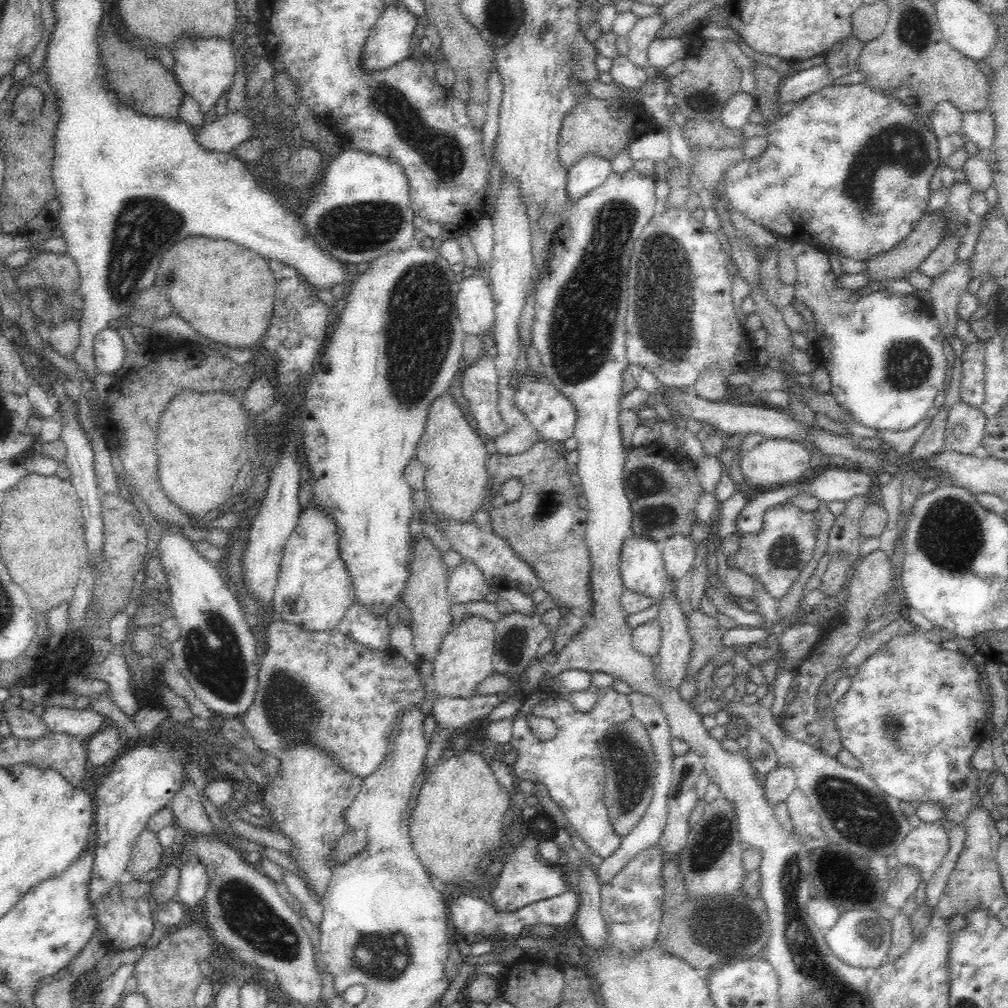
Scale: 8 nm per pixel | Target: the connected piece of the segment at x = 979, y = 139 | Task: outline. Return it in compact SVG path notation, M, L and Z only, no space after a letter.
M974 110L974 112L962 113L961 121L962 133L976 144L979 152L982 152L981 156L987 156L994 142L994 117L990 112Z

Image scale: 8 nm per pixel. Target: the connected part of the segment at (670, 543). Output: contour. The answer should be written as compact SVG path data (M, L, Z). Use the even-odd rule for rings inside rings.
M683 534L658 540L658 549L662 552L667 576L671 576L676 581L686 576L695 561L695 548L691 537Z

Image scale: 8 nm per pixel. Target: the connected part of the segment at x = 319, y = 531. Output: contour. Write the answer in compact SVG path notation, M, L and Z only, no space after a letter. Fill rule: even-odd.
M310 502L303 511L300 510L296 526L286 542L270 604L278 618L300 625L304 630L324 632L337 628L348 607L354 602L355 592L352 590L346 565L340 556L340 538L333 518L323 508Z

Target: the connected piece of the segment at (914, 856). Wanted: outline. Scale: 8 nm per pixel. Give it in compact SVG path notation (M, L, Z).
M941 820L921 823L917 828L911 828L895 850L899 864L913 866L924 883L931 881L934 872L942 866L942 858L949 849L947 832Z

